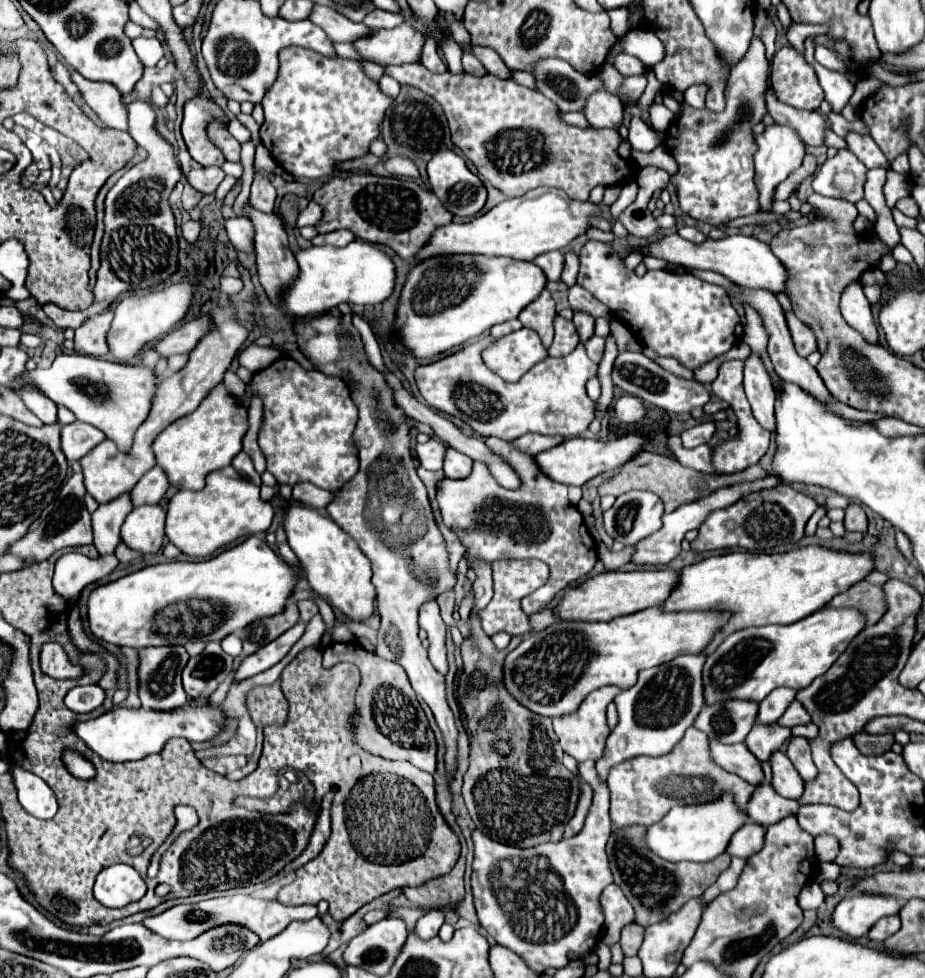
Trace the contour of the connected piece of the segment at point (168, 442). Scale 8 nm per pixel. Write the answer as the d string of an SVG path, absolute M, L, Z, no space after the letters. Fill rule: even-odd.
M219 383L207 393L195 413L177 419L163 433L159 433L153 443L153 451L173 487L201 491L205 487L205 477L211 471L231 465L233 457L243 449L243 437L247 429L247 409L227 391L223 383Z

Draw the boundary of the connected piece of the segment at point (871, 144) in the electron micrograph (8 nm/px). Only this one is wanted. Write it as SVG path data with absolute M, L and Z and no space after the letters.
M849 133L847 135L847 145L849 145L849 151L855 153L857 159L861 163L865 163L869 169L873 169L873 167L889 169L887 157L883 155L883 151L877 147L877 143L871 137L863 137L863 135L857 135L857 133Z

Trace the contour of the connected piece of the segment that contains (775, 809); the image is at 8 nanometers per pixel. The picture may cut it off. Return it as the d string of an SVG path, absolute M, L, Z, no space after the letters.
M769 783L757 785L753 797L747 803L747 815L749 815L749 819L753 823L765 825L765 827L781 821L783 817L795 815L797 809L799 809L797 801L779 797Z

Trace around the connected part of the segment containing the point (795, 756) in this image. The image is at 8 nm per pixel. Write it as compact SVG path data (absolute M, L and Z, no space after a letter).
M791 737L787 747L787 757L803 777L803 781L811 781L817 775L817 767L811 759L811 747L805 737Z

